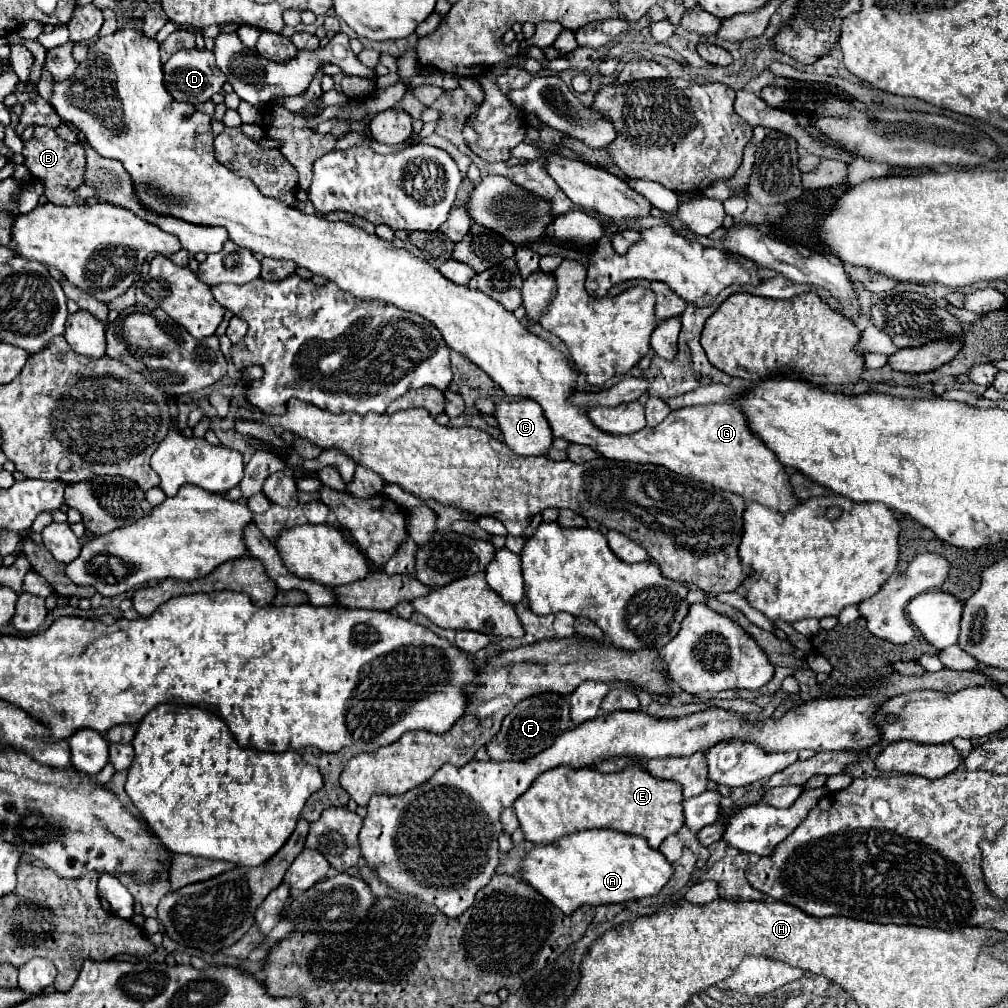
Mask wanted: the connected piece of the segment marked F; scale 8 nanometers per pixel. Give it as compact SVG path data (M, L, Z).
M518 704L502 722L500 732L492 738L492 742L486 746L488 756L492 762L506 762L506 760L528 760L548 746L554 744L554 740L566 732L572 726L570 720L570 708L568 706L556 706L556 704L546 704L546 706L526 706Z

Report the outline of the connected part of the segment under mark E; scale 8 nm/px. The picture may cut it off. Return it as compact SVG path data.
M638 766L616 774L602 774L590 768L554 768L534 780L514 802L514 810L524 838L534 844L554 844L562 836L588 828L612 828L644 836L652 848L658 848L666 836L676 834L684 826L680 804L680 784L656 780L648 770Z

